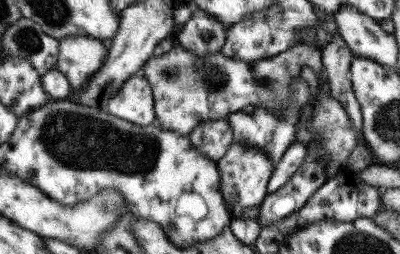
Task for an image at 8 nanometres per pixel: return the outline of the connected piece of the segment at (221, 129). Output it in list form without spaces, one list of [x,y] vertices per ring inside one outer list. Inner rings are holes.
[[[226,119],[198,124],[186,137],[197,152],[217,163],[232,143],[232,132]]]

